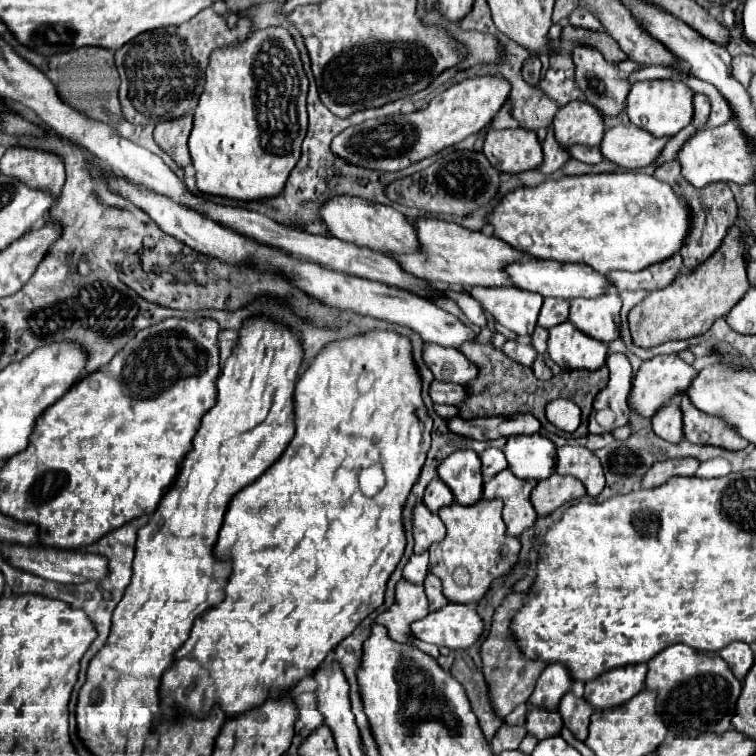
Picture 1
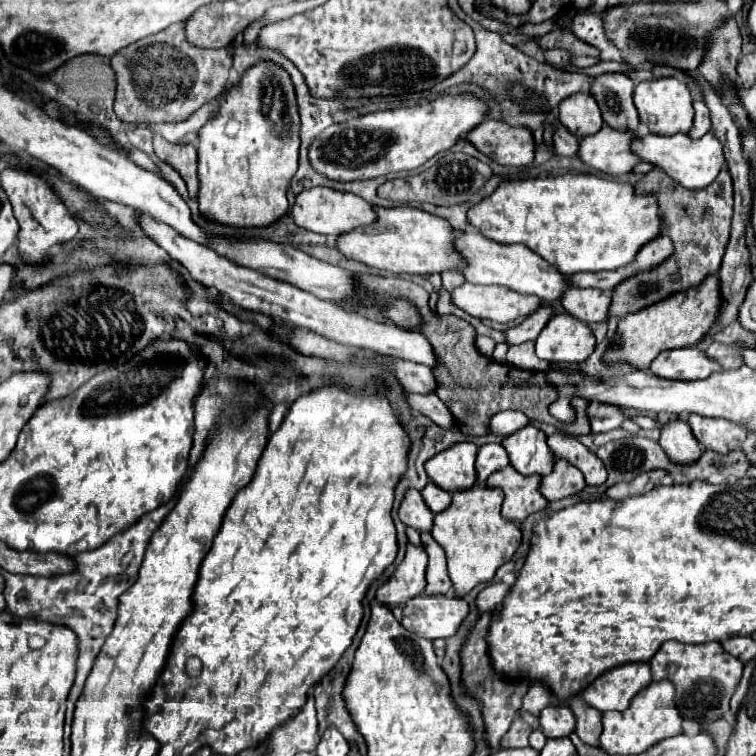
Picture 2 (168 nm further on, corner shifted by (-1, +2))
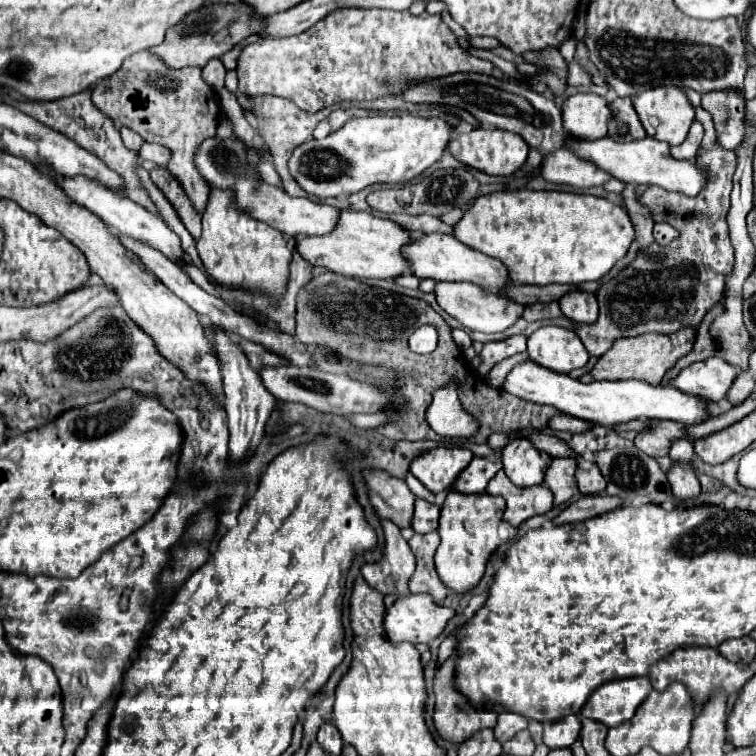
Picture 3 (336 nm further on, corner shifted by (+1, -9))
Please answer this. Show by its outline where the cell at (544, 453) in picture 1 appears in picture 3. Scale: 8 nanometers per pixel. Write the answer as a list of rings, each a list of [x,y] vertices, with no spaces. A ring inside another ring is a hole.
[[[511,439],[501,453],[505,475],[517,487],[531,487],[543,483],[551,457],[537,451],[529,439]]]

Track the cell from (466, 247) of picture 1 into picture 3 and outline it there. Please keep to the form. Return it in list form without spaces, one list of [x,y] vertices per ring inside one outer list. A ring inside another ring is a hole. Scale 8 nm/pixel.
[[[341,211],[337,229],[323,237],[295,237],[297,251],[315,267],[325,267],[327,271],[357,277],[357,279],[395,279],[409,271],[409,259],[403,255],[403,247],[413,243],[407,229],[391,219],[381,219],[369,213]]]

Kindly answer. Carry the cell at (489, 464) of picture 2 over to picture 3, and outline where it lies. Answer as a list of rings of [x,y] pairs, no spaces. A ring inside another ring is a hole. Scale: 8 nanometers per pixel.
[[[475,457],[469,467],[459,475],[457,479],[457,489],[459,493],[467,495],[479,495],[485,491],[489,479],[497,475],[503,469],[499,459],[489,459],[489,457]]]

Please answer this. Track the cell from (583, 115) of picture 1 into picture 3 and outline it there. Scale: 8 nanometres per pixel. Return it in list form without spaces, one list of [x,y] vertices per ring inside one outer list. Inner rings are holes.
[[[579,93],[569,97],[561,107],[561,115],[565,133],[575,139],[595,141],[607,135],[609,105],[599,95]]]

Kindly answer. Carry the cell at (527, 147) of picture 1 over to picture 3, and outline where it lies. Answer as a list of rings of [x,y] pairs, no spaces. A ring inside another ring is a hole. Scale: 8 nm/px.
[[[481,127],[473,129],[471,133],[453,137],[449,141],[447,149],[461,163],[465,163],[469,167],[475,167],[475,169],[479,169],[479,171],[483,171],[487,175],[501,175],[501,177],[509,177],[515,171],[519,171],[523,167],[523,163],[527,161],[527,153],[529,153],[529,147],[521,139],[521,135],[509,133],[509,131],[501,131],[501,129],[489,131],[489,129],[481,129]]]

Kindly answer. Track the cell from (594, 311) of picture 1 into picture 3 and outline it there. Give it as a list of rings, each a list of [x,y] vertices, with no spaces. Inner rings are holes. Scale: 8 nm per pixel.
[[[585,291],[567,293],[559,299],[559,305],[563,315],[575,323],[593,323],[599,317],[597,297],[593,293],[585,293]]]

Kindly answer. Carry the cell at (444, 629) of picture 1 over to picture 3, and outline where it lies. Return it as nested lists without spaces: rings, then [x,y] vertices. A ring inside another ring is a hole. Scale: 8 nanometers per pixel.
[[[407,595],[387,609],[385,631],[395,643],[431,643],[453,615],[453,609],[437,605],[431,595]]]

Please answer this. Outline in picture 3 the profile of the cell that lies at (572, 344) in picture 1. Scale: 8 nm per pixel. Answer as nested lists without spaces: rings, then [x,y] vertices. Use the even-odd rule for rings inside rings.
[[[559,325],[537,329],[527,341],[527,353],[533,363],[557,373],[569,373],[589,361],[589,353],[577,333]]]

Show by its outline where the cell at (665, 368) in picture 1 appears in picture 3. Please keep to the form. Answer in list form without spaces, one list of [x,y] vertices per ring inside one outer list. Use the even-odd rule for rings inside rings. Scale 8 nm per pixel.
[[[709,357],[707,361],[693,363],[679,371],[669,383],[679,391],[701,395],[709,401],[725,399],[733,379],[737,377],[737,367],[727,363],[721,357]]]

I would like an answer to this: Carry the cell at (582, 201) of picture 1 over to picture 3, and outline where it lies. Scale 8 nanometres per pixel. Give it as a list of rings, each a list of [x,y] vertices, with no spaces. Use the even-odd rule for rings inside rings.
[[[531,189],[477,197],[453,233],[471,249],[503,261],[511,281],[531,285],[597,281],[627,255],[635,239],[627,209],[605,197]]]

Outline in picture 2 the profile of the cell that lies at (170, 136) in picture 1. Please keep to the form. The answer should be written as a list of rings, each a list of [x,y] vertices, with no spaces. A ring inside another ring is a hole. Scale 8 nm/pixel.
[[[155,134],[155,154],[161,162],[169,164],[171,168],[175,168],[181,178],[187,184],[189,190],[189,198],[197,198],[197,190],[199,190],[199,178],[197,178],[197,152],[195,148],[189,146],[179,146],[179,144],[171,144],[167,140],[163,140],[159,134]]]

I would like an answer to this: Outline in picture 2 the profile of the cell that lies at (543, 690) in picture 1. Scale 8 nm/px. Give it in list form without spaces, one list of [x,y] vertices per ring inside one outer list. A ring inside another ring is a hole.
[[[535,682],[535,684],[529,686],[529,690],[527,690],[525,698],[523,698],[521,710],[539,716],[539,712],[541,712],[545,706],[549,706],[549,700],[551,700],[551,692],[547,690],[547,686]]]

